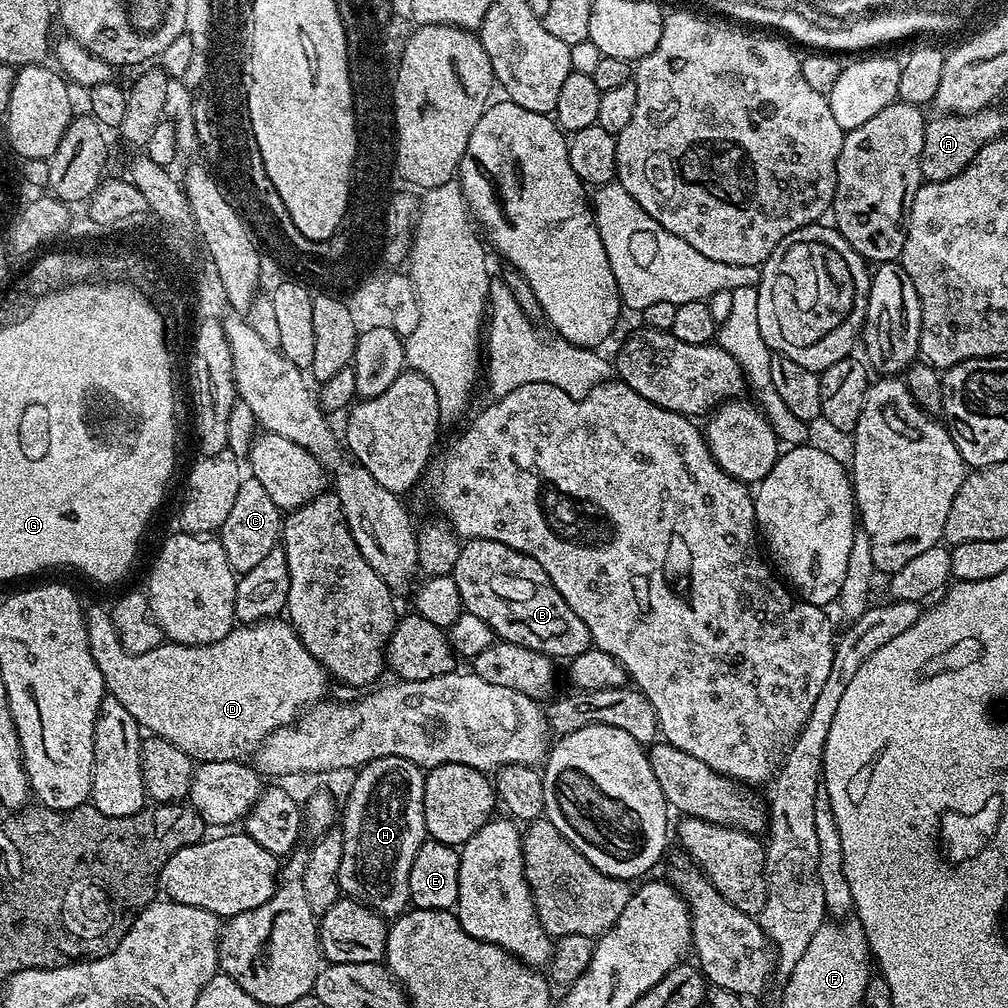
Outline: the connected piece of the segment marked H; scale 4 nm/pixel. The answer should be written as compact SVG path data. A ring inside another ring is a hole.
M378 758L365 764L355 773L352 789L344 800L344 821L338 824L342 834L342 858L337 882L345 897L357 900L373 908L385 918L395 918L409 907L408 887L410 866L414 866L414 854L424 844L424 777L425 769L406 758Z

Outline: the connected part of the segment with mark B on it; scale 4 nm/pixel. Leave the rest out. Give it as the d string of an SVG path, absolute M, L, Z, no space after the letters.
M466 540L461 543L458 562L454 562L452 580L458 586L458 594L464 603L464 611L482 618L486 626L490 626L493 637L505 640L518 646L526 646L530 650L538 650L553 658L571 658L582 654L592 644L590 634L586 630L586 622L570 610L566 598L558 594L554 582L538 566L534 558L493 540Z

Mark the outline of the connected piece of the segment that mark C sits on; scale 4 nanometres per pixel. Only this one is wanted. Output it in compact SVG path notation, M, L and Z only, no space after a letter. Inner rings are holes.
M251 474L245 475L238 486L234 506L218 531L220 545L226 552L226 562L230 562L233 572L237 574L254 570L254 566L258 566L258 562L262 562L262 558L266 558L266 554L277 547L281 536L281 508L274 506L270 494L266 494L266 489L262 487L262 482L258 482Z

